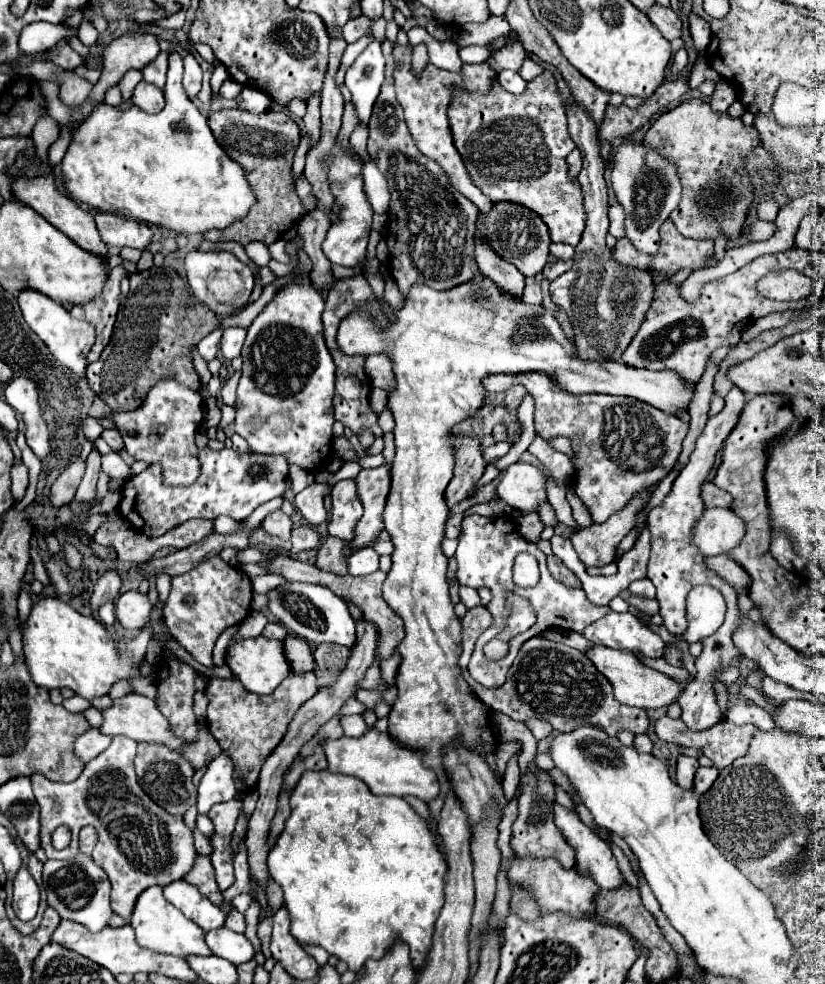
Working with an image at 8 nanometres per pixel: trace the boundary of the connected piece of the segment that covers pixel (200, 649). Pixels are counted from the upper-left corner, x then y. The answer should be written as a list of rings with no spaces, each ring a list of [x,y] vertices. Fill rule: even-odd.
[[[212,556],[200,562],[186,574],[178,574],[172,578],[170,596],[166,600],[164,618],[168,630],[176,638],[176,642],[190,652],[200,664],[212,666],[212,648],[218,636],[230,628],[240,624],[250,612],[252,604],[252,582],[250,578],[230,564],[226,564],[220,556]]]

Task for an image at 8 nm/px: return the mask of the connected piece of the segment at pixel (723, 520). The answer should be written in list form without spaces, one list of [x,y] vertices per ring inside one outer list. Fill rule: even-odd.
[[[708,508],[694,528],[694,542],[704,556],[728,554],[746,534],[746,524],[740,516],[726,508]]]

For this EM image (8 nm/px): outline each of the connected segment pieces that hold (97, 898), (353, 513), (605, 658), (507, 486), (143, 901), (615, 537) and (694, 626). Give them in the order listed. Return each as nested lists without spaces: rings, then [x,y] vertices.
[[[80,852],[74,860],[46,860],[44,888],[48,892],[48,906],[52,906],[60,918],[84,924],[90,932],[100,932],[100,928],[104,928],[112,916],[110,880],[86,852]]]
[[[340,480],[332,488],[332,512],[328,516],[328,534],[350,542],[354,528],[362,518],[362,504],[356,494],[354,480]]]
[[[594,644],[594,646],[588,648],[586,656],[592,660],[596,670],[610,680],[616,700],[626,704],[626,706],[636,706],[636,708],[648,710],[648,708],[670,706],[672,702],[678,700],[678,694],[680,694],[678,684],[672,678],[668,678],[666,674],[662,674],[658,670],[652,670],[652,668],[644,666],[642,662],[638,662],[638,658],[632,652],[614,650],[614,648],[608,648],[608,646],[602,646],[602,644]]]
[[[516,462],[504,470],[496,492],[512,508],[520,512],[534,512],[540,502],[546,502],[544,486],[546,478],[536,466]]]
[[[158,886],[142,892],[142,896],[138,898],[138,904],[132,912],[130,924],[136,930],[138,944],[142,944],[144,948],[150,948],[154,952],[172,954],[172,956],[178,956],[178,958],[210,956],[212,954],[212,950],[208,948],[208,944],[204,940],[204,930],[198,924],[194,924],[192,920],[188,920],[176,906],[172,906],[164,898],[162,888],[158,888]]]
[[[648,494],[632,498],[632,502],[618,514],[610,516],[604,524],[592,524],[570,536],[574,550],[578,552],[584,566],[606,566],[614,560],[618,542],[632,530],[636,510],[644,506]]]
[[[698,586],[688,594],[686,602],[688,628],[684,632],[686,642],[700,642],[712,636],[722,626],[726,614],[726,602],[720,590],[712,586]]]

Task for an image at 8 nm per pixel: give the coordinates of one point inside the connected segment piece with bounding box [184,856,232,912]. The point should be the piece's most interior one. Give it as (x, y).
(202, 875)

